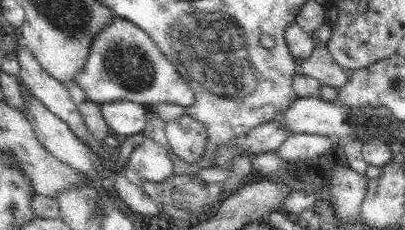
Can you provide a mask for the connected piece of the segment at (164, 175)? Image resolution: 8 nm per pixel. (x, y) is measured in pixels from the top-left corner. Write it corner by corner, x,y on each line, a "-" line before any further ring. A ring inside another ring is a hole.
144,138
129,156
128,171
135,179
160,183
173,175
173,167
168,152
150,138

